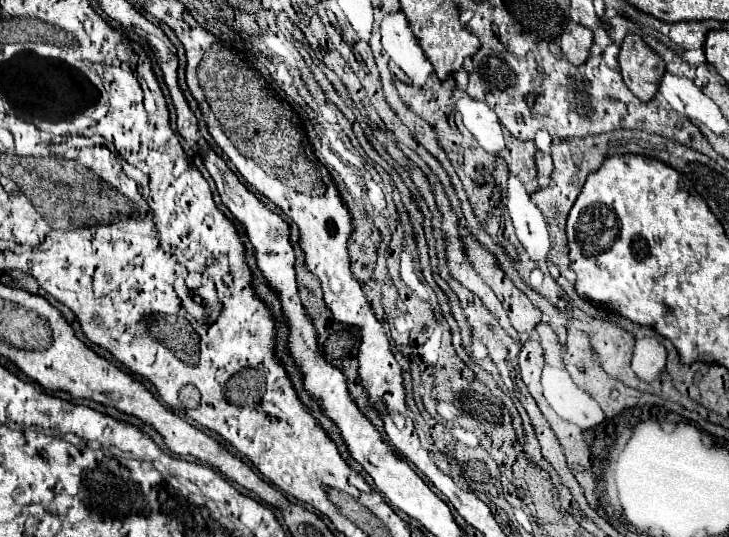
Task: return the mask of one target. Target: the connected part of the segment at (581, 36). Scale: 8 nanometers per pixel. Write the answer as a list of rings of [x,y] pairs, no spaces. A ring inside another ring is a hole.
[[[568,24],[566,32],[560,38],[560,48],[566,56],[566,60],[574,66],[580,66],[588,60],[590,56],[590,46],[592,46],[592,30],[582,26],[582,24]]]

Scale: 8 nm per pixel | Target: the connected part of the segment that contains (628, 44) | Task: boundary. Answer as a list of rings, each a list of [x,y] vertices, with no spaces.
[[[628,34],[620,46],[618,64],[630,92],[638,96],[638,100],[650,102],[656,96],[658,84],[666,72],[664,60],[652,48],[648,48],[640,36]]]

